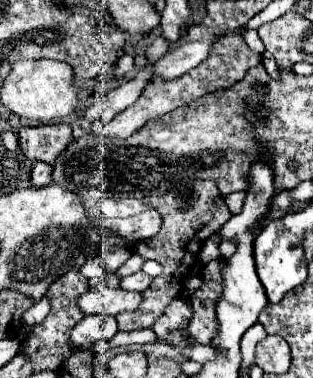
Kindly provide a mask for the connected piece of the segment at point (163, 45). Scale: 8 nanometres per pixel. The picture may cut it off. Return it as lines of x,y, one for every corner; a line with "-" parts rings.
154,38
152,44
146,48
146,58
150,64
154,64
160,56
164,56
168,50
168,42
164,38

